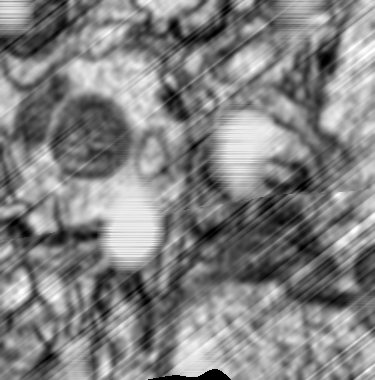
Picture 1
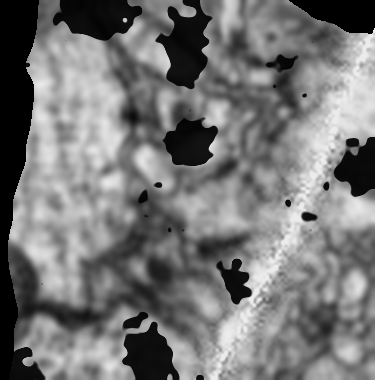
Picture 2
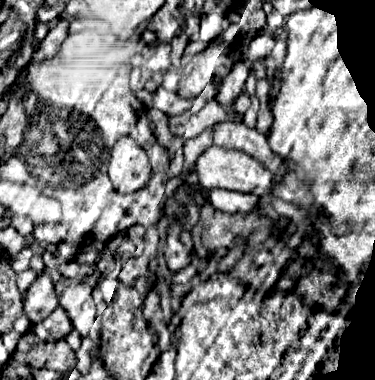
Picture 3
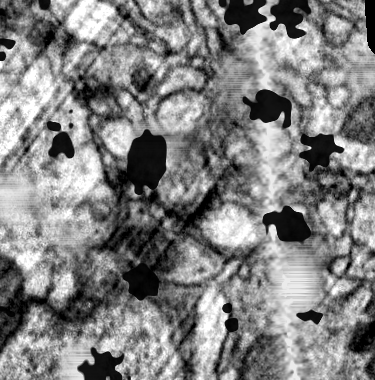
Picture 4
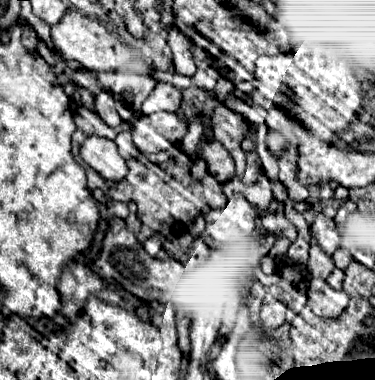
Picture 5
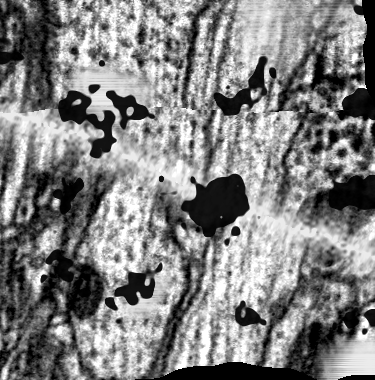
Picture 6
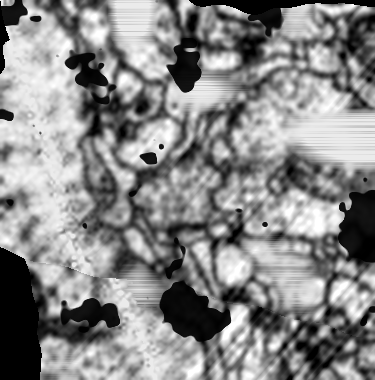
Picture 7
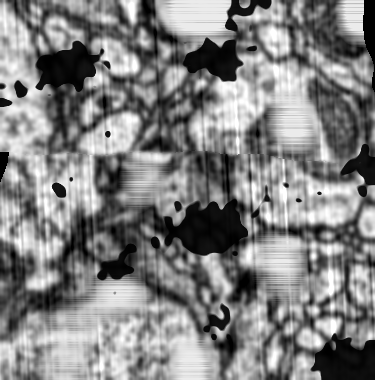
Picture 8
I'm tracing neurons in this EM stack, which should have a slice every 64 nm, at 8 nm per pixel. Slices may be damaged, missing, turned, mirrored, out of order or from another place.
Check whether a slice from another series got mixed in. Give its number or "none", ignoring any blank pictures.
6

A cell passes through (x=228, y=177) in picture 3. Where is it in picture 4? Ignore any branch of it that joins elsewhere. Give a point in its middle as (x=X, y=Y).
(x=184, y=113)

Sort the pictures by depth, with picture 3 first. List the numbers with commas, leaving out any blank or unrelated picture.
3, 1, 8, 7, 2, 5, 4

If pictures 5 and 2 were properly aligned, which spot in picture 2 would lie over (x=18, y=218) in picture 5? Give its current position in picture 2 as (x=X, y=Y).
(x=62, y=213)

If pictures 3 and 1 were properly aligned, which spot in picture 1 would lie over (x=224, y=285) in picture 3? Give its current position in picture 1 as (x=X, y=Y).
(x=223, y=262)

